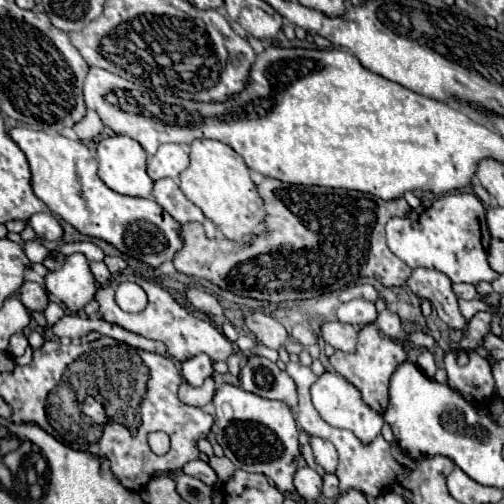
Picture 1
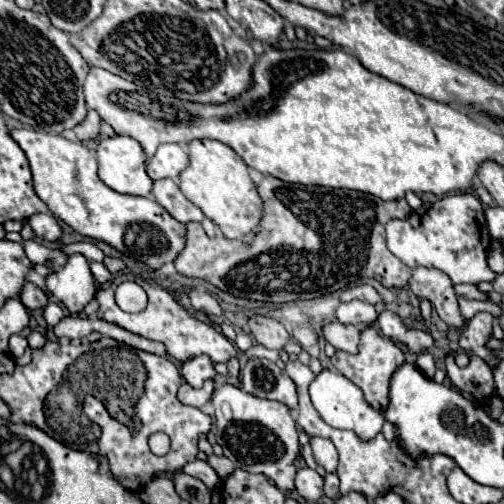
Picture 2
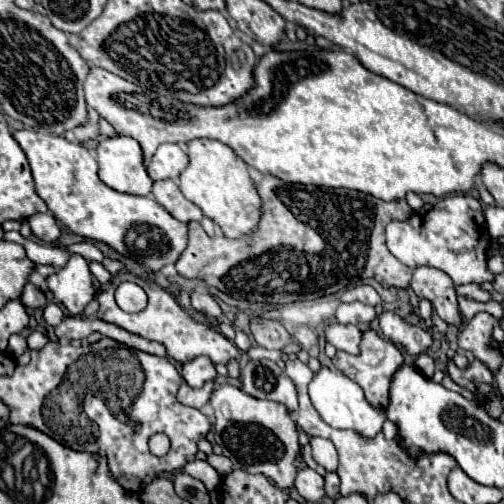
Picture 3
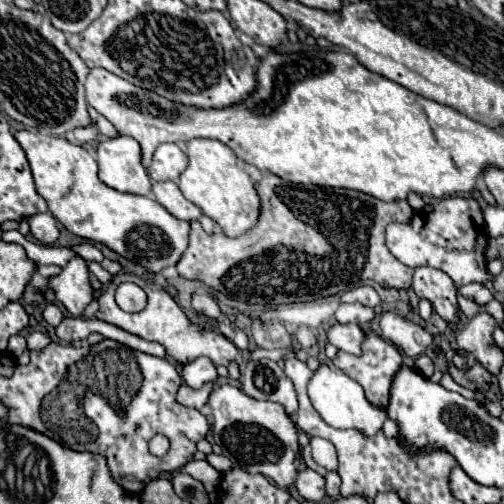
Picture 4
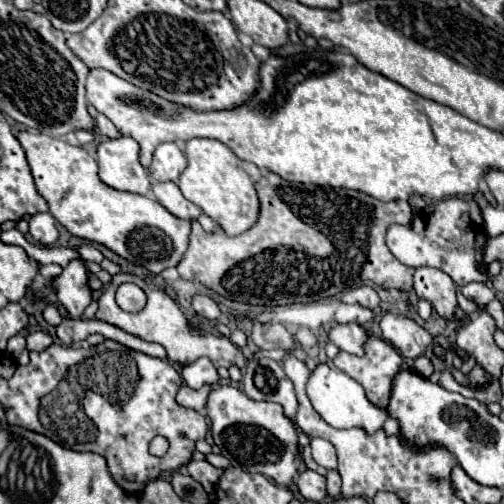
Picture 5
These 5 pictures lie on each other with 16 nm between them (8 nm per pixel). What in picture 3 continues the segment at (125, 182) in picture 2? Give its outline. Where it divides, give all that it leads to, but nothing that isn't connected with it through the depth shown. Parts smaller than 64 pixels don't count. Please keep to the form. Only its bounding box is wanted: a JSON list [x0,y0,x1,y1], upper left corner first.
[98,136,152,196]

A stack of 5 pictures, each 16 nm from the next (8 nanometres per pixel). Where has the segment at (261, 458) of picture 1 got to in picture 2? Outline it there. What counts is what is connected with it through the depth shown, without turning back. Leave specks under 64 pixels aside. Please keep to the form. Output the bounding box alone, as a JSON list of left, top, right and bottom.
[212,384,300,492]

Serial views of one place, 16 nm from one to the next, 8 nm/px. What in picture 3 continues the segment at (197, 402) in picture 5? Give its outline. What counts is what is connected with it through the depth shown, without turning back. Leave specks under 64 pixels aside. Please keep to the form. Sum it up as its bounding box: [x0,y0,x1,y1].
[178,382,214,410]

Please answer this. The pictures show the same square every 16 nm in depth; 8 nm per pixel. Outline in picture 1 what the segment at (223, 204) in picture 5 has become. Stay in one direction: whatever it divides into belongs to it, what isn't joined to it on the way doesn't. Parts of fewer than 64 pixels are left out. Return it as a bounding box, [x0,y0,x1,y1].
[180,140,264,240]

